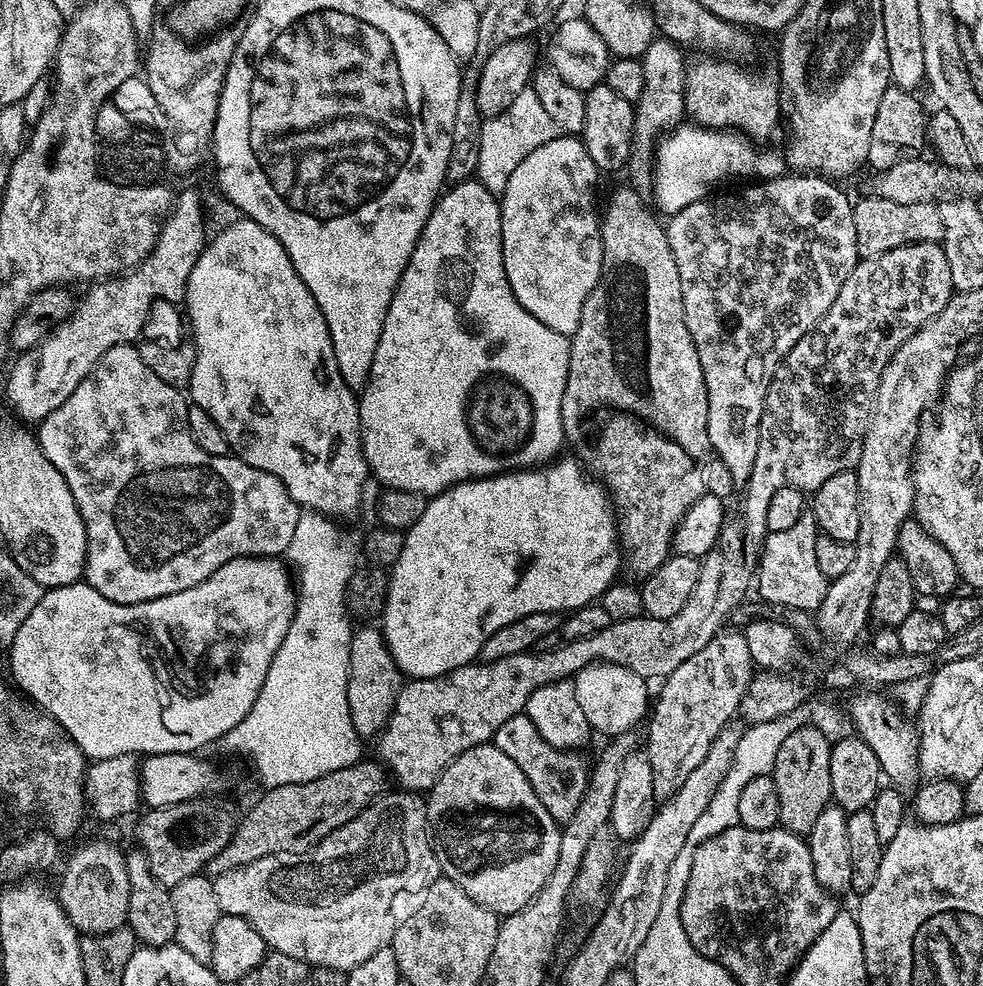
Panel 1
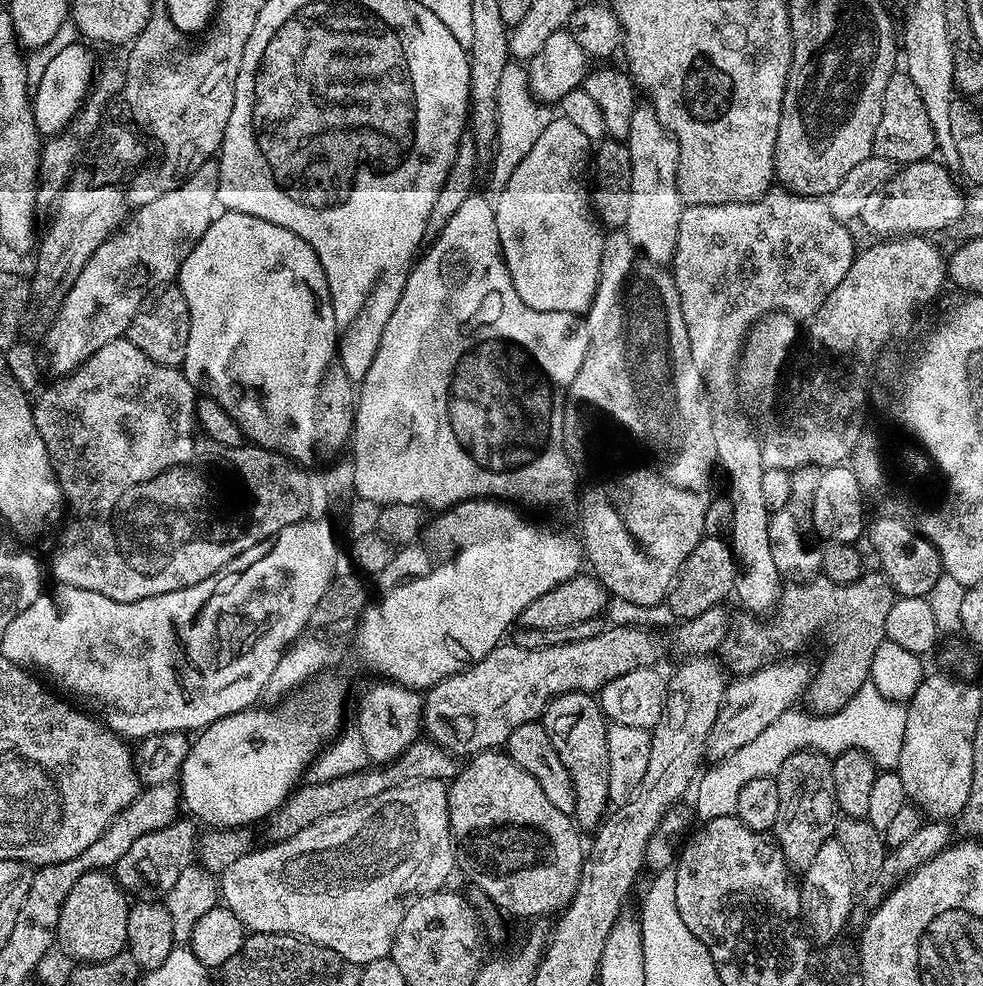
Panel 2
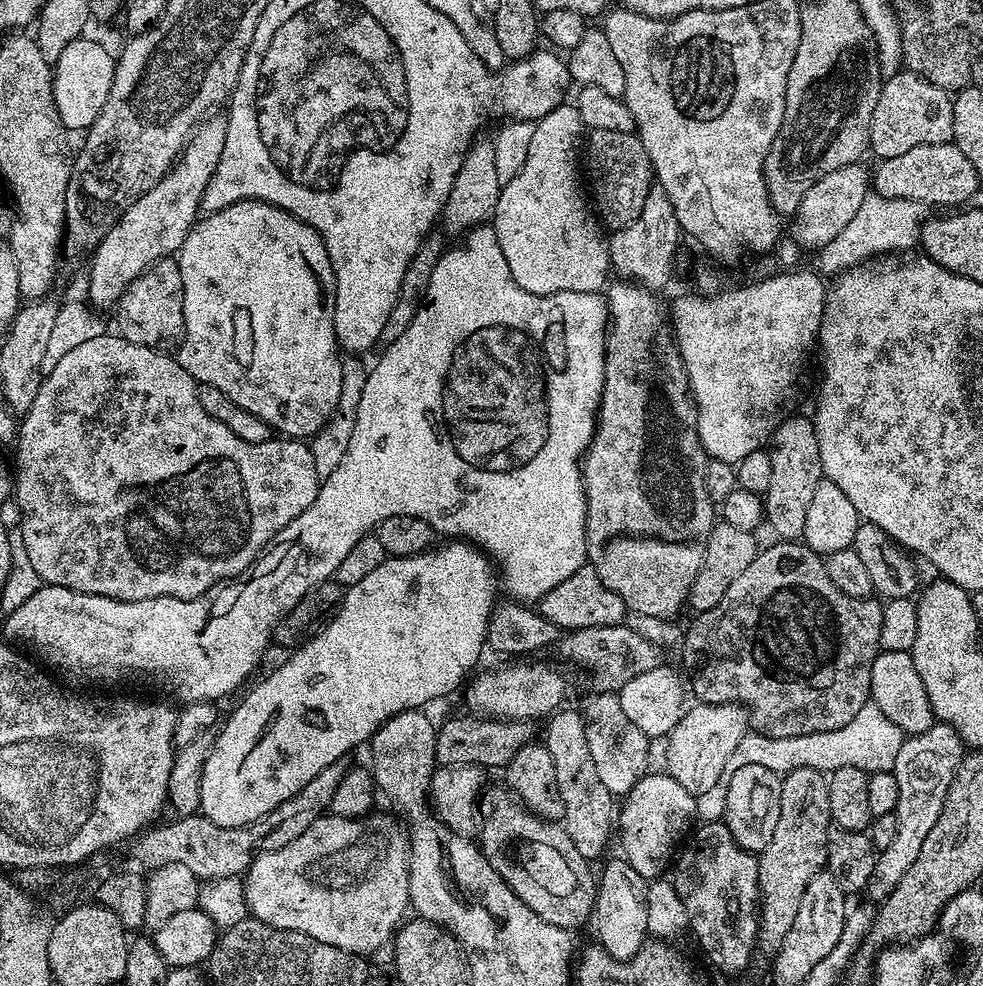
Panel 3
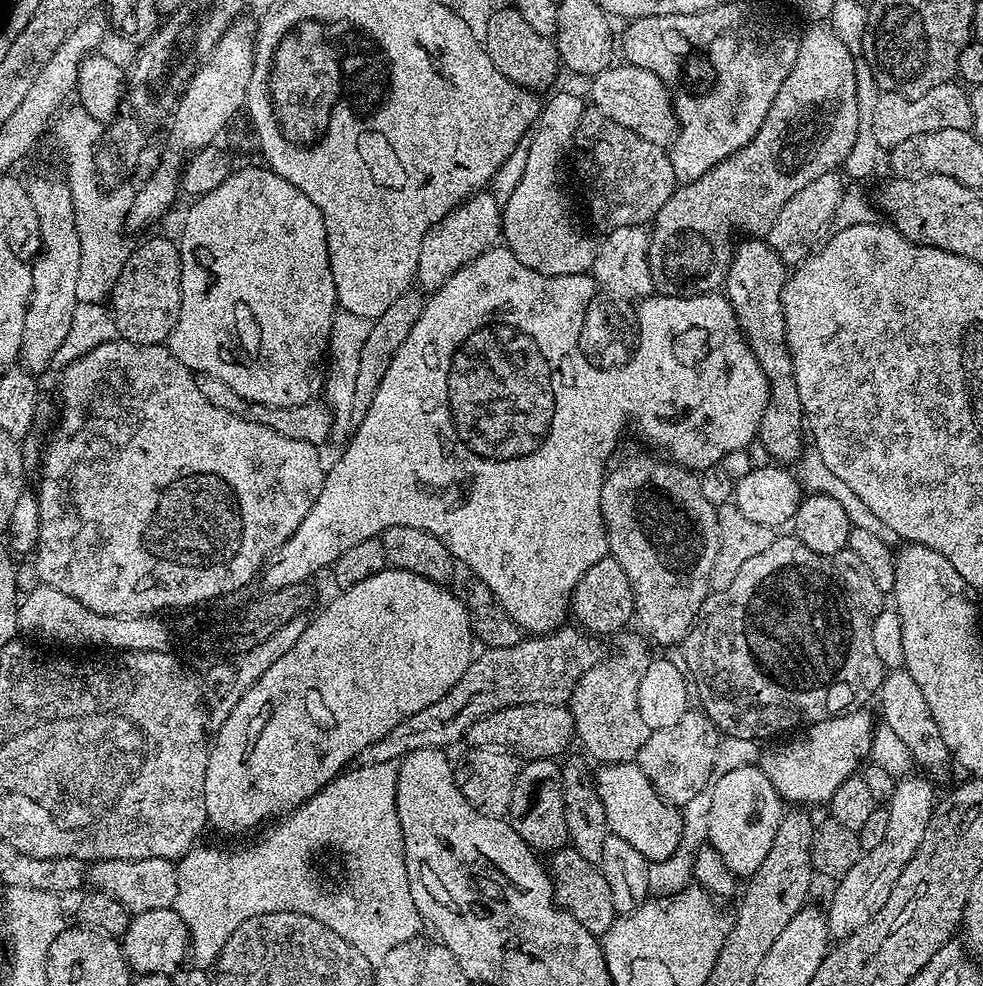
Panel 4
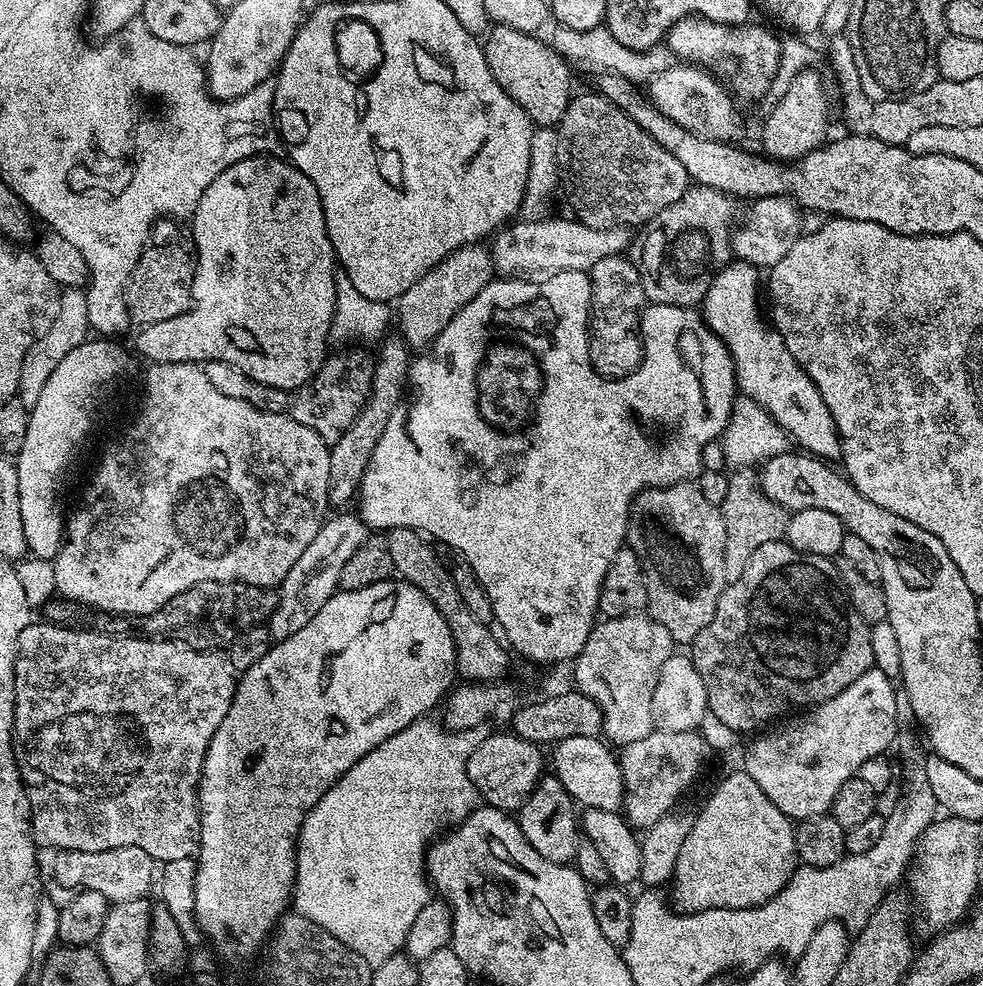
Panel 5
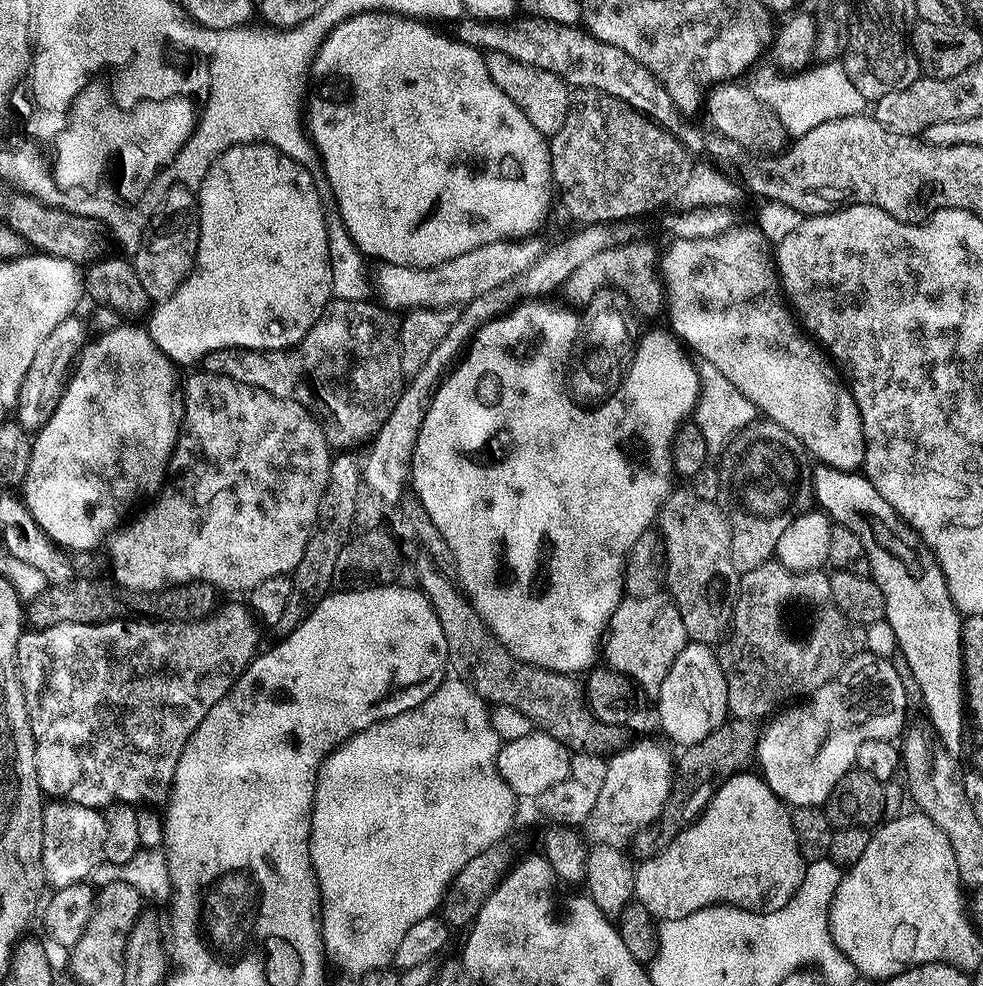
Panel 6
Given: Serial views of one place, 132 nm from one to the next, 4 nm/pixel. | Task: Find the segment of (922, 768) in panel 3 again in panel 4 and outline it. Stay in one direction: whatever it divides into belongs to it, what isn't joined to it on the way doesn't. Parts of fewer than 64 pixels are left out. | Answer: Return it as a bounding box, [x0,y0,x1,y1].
[826,774,937,942]

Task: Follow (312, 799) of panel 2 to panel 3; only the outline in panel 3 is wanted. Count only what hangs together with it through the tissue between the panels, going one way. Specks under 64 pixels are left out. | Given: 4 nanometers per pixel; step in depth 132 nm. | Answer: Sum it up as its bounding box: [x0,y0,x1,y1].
[436,714,533,770]

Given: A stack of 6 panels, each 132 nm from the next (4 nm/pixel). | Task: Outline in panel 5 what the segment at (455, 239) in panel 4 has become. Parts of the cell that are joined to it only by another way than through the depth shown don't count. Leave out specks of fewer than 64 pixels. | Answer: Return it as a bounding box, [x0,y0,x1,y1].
[394,243,494,350]

